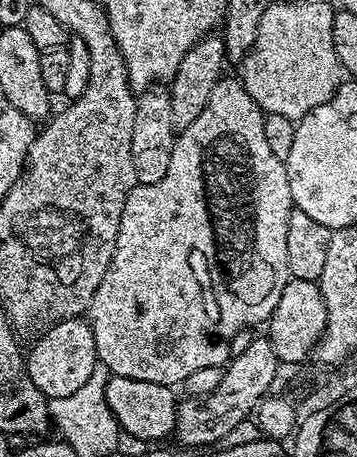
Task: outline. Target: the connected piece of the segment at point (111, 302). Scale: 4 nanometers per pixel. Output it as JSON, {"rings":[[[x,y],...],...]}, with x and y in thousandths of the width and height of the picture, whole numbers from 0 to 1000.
{"rings":[[[667,171],[613,173],[597,204],[585,204],[585,221],[574,221],[563,256],[552,256],[552,265],[541,265],[541,274],[529,274],[515,287],[499,289],[462,387],[440,403],[381,405],[361,431],[350,431],[350,457],[339,464],[317,571],[294,606],[283,606],[283,624],[272,624],[272,641],[261,641],[249,674],[249,705],[261,720],[261,746],[272,755],[277,794],[294,801],[311,821],[487,849],[490,838],[513,838],[521,829],[541,827],[555,812],[580,812],[588,803],[622,805],[650,783],[647,748],[667,737],[669,724],[709,713],[711,707],[745,709],[765,676],[776,676],[776,659],[787,659],[787,641],[798,641],[798,624],[818,611],[810,589],[810,525],[801,514],[810,510],[810,475],[821,446],[810,422],[804,359],[779,348],[742,311],[739,249],[720,221],[697,212]]]}

